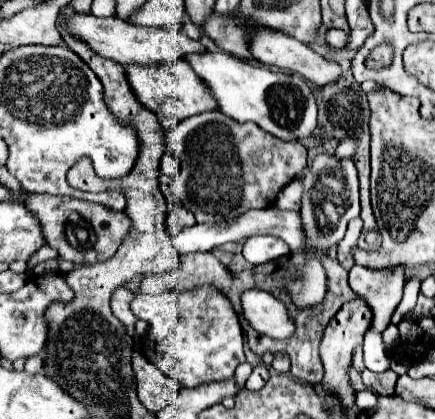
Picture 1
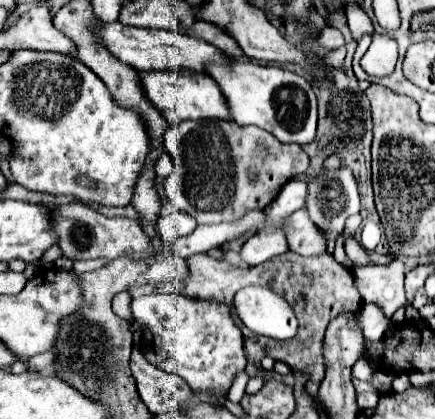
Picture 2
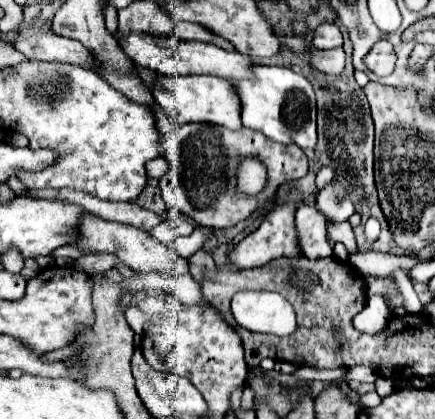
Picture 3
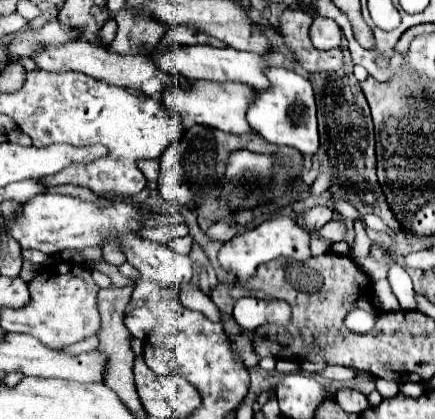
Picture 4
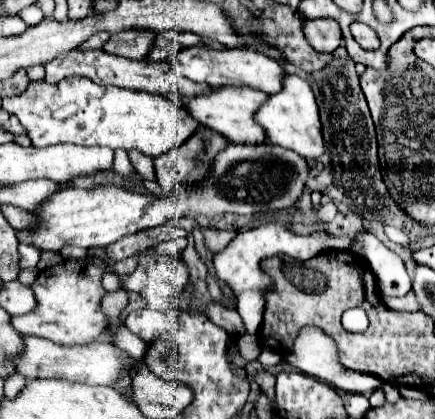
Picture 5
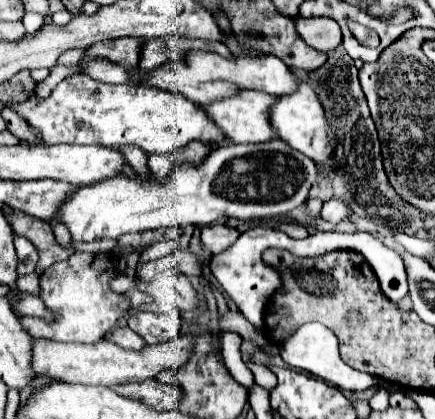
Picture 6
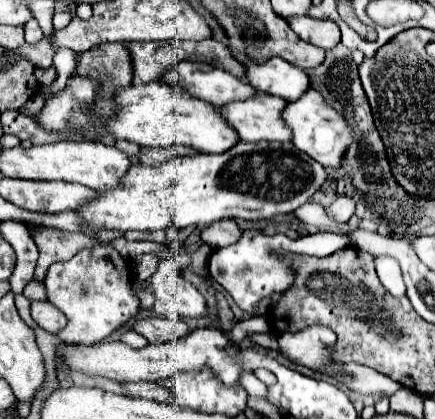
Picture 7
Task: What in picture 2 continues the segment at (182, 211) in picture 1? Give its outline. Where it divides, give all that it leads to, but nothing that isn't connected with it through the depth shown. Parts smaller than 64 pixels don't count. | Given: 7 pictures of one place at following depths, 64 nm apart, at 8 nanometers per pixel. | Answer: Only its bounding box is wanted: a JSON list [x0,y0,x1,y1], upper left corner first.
[158,210,196,244]

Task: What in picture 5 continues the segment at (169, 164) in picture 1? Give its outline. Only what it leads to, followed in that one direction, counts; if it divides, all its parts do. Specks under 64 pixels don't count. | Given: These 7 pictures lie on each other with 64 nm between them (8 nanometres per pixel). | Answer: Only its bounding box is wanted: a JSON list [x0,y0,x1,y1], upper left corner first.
[128,150,156,180]

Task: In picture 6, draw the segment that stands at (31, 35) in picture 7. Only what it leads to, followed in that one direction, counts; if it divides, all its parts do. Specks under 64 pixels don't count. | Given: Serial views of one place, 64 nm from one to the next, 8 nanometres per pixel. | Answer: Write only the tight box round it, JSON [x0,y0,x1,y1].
[22,12,44,32]

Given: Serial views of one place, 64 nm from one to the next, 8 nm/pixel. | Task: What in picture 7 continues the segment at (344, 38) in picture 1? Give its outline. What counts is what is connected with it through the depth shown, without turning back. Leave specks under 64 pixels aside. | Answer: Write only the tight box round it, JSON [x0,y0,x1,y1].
[288,16,340,50]

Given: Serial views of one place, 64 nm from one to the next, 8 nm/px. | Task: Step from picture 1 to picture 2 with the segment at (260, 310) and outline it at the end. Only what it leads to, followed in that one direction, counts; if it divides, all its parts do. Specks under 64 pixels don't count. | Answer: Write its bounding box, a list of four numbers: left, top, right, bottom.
[234,288,298,340]

